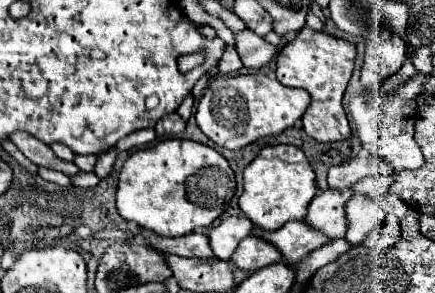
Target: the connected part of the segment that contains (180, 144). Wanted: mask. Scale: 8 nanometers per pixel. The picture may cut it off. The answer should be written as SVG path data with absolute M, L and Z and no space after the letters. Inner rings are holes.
M175 138L157 142L127 158L119 174L117 212L121 218L133 220L157 236L177 238L211 226L211 222L227 210L233 194L235 174L219 152L191 140ZM201 170L203 186L189 186L189 178L197 176Z

